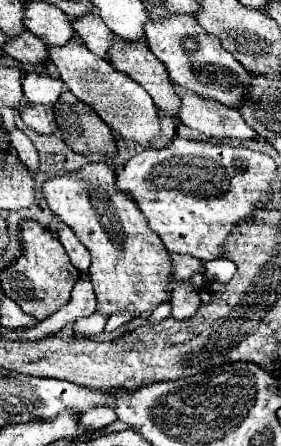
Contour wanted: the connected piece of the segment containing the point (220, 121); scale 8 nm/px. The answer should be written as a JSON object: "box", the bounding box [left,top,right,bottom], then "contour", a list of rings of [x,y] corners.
{"box":[176,87,256,146],"contour":[[[176,87],[176,93],[178,93],[178,97],[182,99],[180,111],[178,111],[178,115],[176,115],[176,117],[178,117],[178,121],[180,121],[182,125],[190,127],[190,129],[196,129],[196,131],[204,133],[206,137],[210,137],[208,139],[211,143],[241,146],[236,145],[234,141],[246,141],[246,139],[256,139],[256,131],[252,131],[252,127],[248,127],[248,125],[244,123],[244,119],[242,119],[242,115],[238,113],[238,109],[226,107],[226,105],[222,105],[222,103],[216,103],[216,101],[212,101],[212,99],[204,99],[204,97],[200,97],[198,93],[194,93],[194,91],[188,91],[188,89],[184,89],[184,87]]]}

